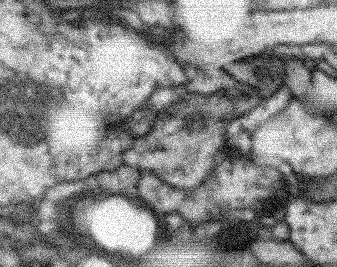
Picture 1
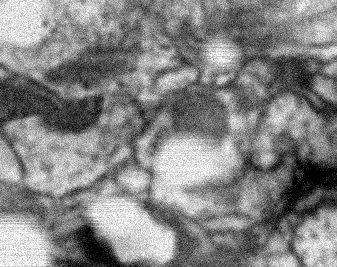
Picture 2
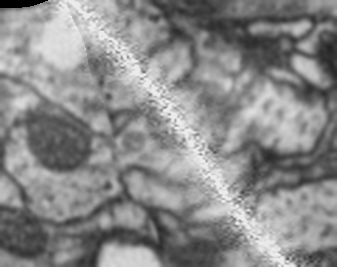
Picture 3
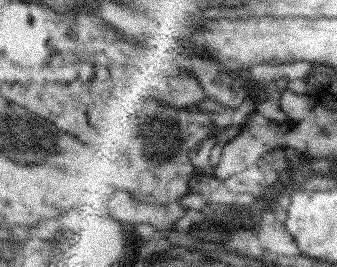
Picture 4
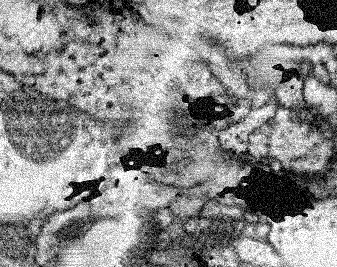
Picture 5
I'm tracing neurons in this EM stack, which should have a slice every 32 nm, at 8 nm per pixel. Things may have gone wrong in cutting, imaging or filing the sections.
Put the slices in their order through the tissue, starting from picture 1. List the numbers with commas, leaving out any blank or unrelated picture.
1, 5, 4, 3, 2

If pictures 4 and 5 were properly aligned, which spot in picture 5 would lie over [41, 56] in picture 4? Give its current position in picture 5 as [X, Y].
[56, 44]

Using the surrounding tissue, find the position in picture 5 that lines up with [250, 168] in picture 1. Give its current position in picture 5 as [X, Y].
[244, 168]

